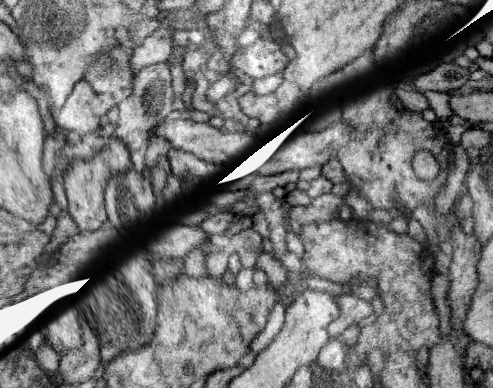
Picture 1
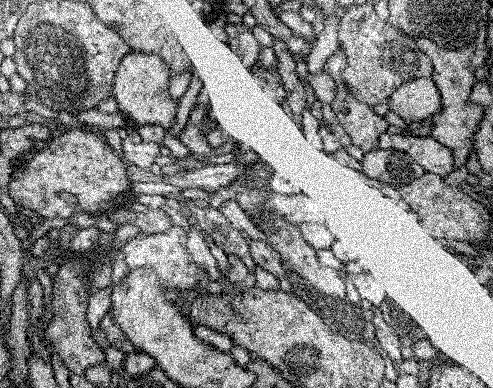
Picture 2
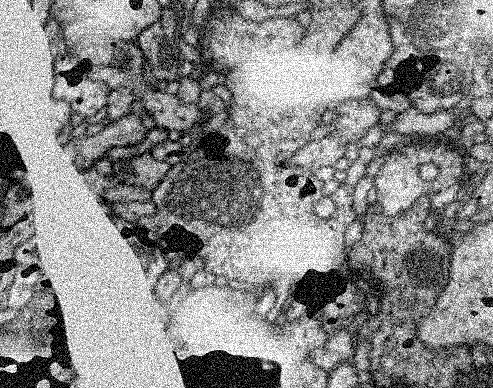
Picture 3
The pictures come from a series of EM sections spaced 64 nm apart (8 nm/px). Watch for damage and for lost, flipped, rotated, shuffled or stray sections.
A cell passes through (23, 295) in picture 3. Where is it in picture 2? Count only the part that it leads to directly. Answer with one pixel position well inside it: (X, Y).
(371, 290)

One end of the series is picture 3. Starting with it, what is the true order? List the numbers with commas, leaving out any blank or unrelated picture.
3, 1, 2

